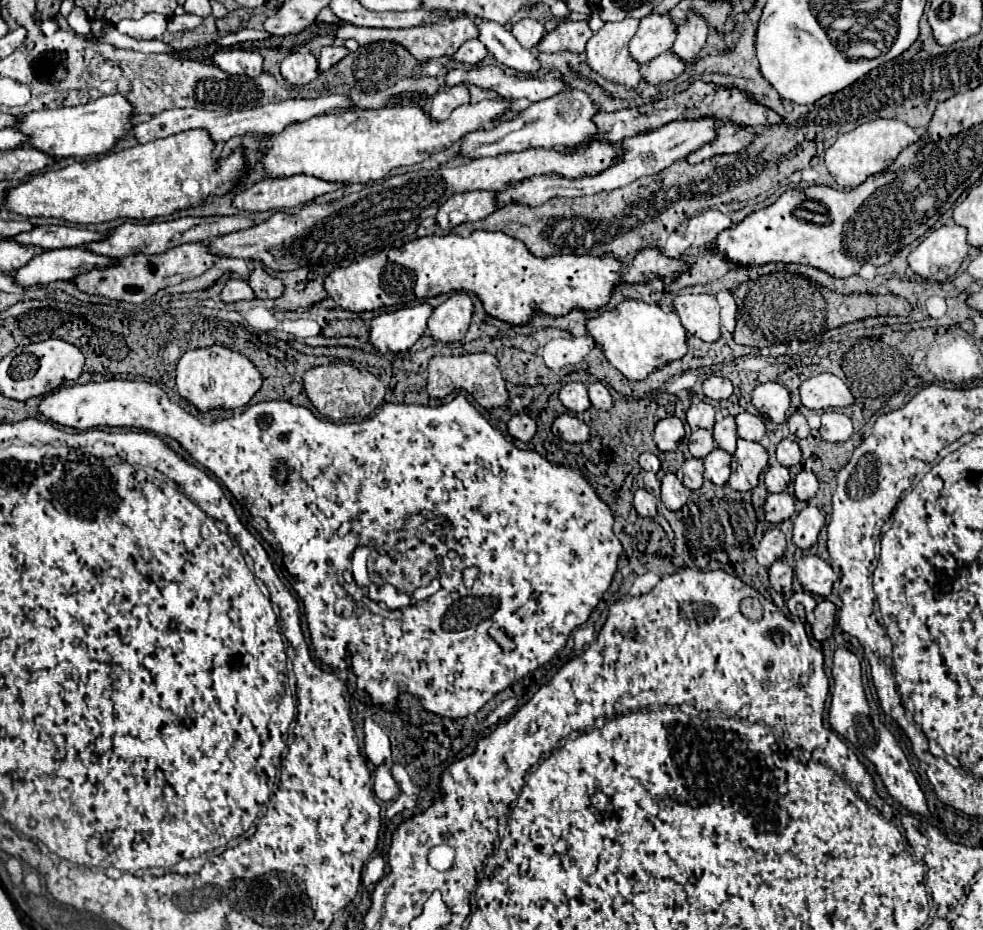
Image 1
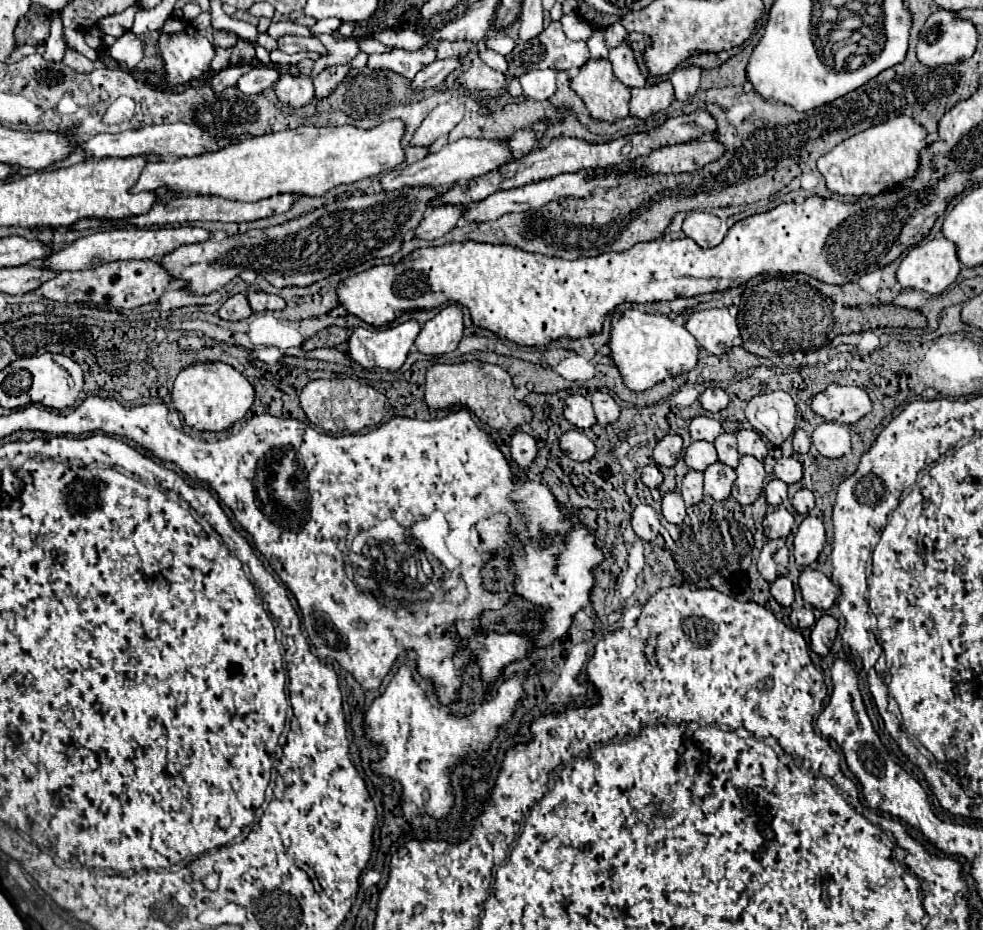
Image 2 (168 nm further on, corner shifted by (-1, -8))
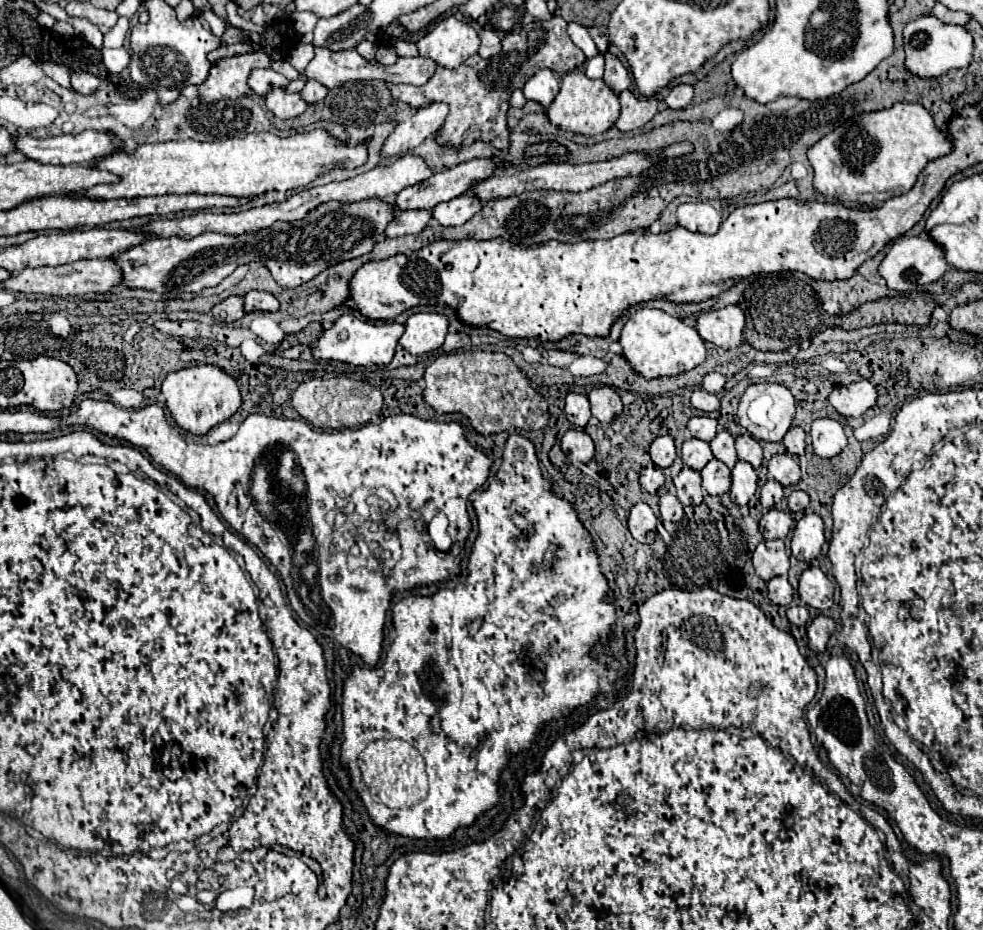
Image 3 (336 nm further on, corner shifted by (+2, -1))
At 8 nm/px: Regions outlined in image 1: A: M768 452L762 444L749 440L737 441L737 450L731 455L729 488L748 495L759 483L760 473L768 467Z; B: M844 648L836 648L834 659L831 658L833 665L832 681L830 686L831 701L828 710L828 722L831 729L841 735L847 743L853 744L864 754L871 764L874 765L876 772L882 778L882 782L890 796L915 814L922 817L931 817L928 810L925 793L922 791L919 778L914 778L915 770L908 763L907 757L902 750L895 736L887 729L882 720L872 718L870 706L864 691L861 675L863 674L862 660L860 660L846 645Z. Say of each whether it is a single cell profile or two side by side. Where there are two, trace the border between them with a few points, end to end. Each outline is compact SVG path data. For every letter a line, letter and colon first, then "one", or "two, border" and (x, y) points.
A: one
B: one

